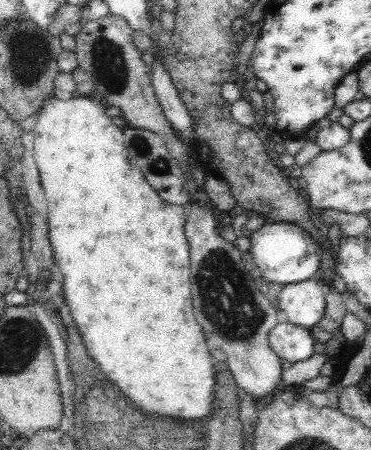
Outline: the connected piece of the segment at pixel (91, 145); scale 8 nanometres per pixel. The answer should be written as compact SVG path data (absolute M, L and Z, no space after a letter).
M54 95L45 96L39 104L37 119L32 127L34 161L38 169L41 186L48 204L48 237L52 248L54 261L63 272L63 288L70 312L75 320L80 336L83 336L85 348L89 350L89 356L99 365L101 372L107 374L121 388L121 392L131 398L137 406L151 414L163 414L191 418L207 416L211 413L215 382L211 355L205 346L205 336L201 332L201 326L193 318L191 308L191 292L189 292L189 245L185 238L185 207L169 204L163 200L138 165L130 159L123 129L117 127L111 121L115 112L103 100L91 95L71 96L69 99L59 99Z

